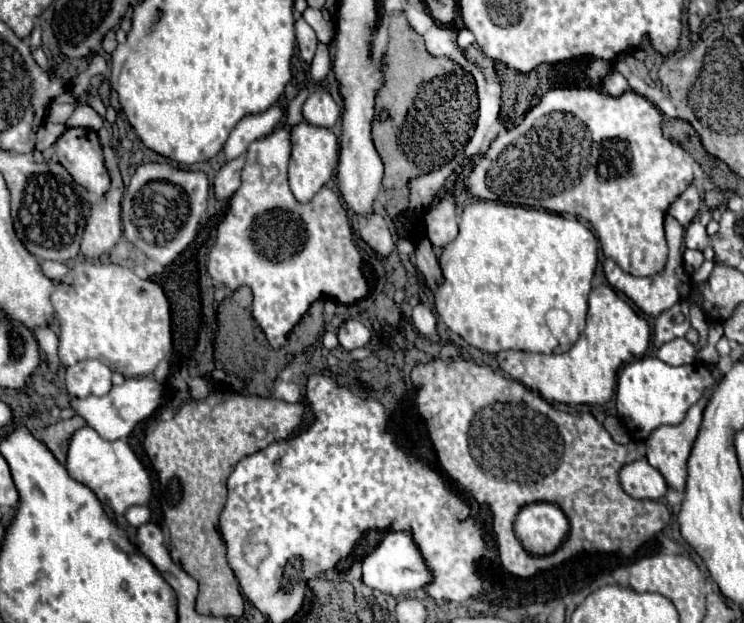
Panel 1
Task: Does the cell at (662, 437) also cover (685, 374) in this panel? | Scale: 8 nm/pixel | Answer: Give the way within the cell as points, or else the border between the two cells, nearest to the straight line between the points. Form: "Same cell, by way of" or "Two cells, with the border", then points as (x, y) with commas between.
Two cells, with the border (645, 442), (654, 429), (662, 425), (679, 425), (682, 423), (690, 407), (693, 407), (707, 390), (713, 388)

